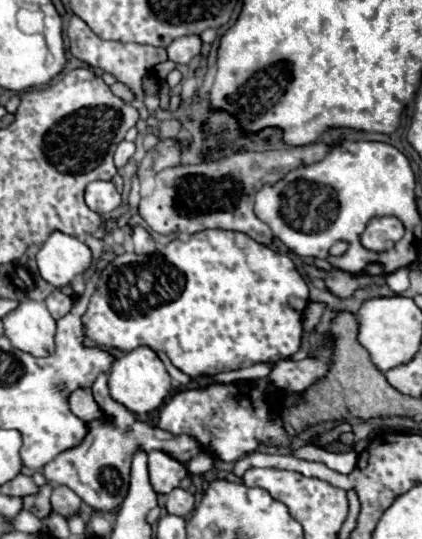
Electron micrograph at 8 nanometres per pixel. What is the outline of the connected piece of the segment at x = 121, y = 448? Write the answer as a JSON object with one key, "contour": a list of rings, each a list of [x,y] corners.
{"contour":[[[99,374],[99,378],[93,384],[93,394],[101,410],[109,416],[113,416],[113,424],[89,424],[89,434],[85,440],[71,448],[61,452],[57,458],[53,458],[49,464],[43,466],[43,474],[49,482],[57,482],[63,486],[69,486],[87,506],[99,512],[111,512],[121,506],[121,502],[127,496],[129,490],[129,468],[131,468],[131,456],[137,448],[143,448],[145,452],[151,450],[165,450],[169,456],[173,456],[179,462],[189,462],[193,456],[197,456],[203,448],[195,442],[195,438],[187,434],[171,434],[161,428],[153,428],[145,422],[135,420],[135,416],[119,402],[115,402],[109,396],[107,388],[107,374]]]}

